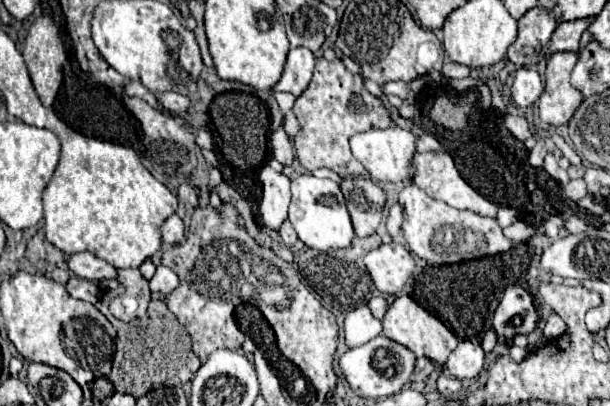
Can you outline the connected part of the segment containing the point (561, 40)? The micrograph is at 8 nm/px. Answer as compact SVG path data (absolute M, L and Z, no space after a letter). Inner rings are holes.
M592 17L586 19L576 19L576 21L562 21L560 27L554 31L548 47L548 55L558 53L558 51L572 51L578 53L580 49L580 35L588 29L592 23Z

